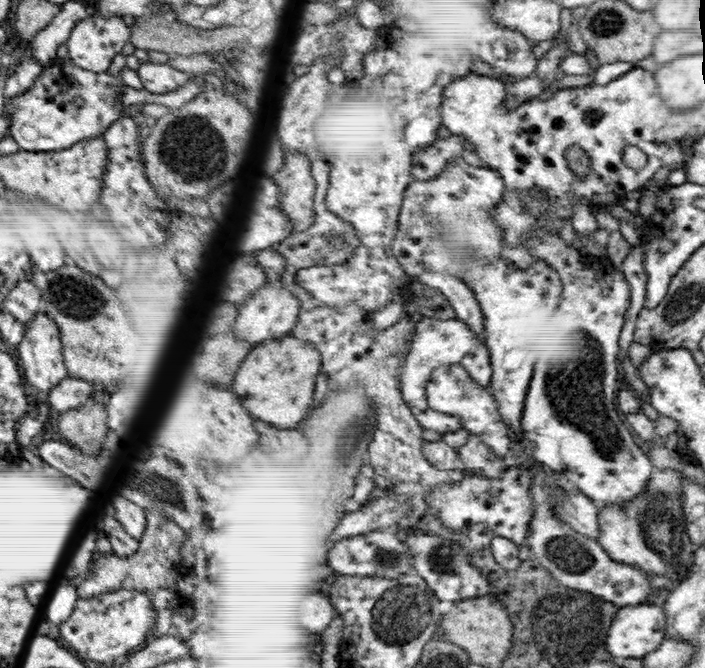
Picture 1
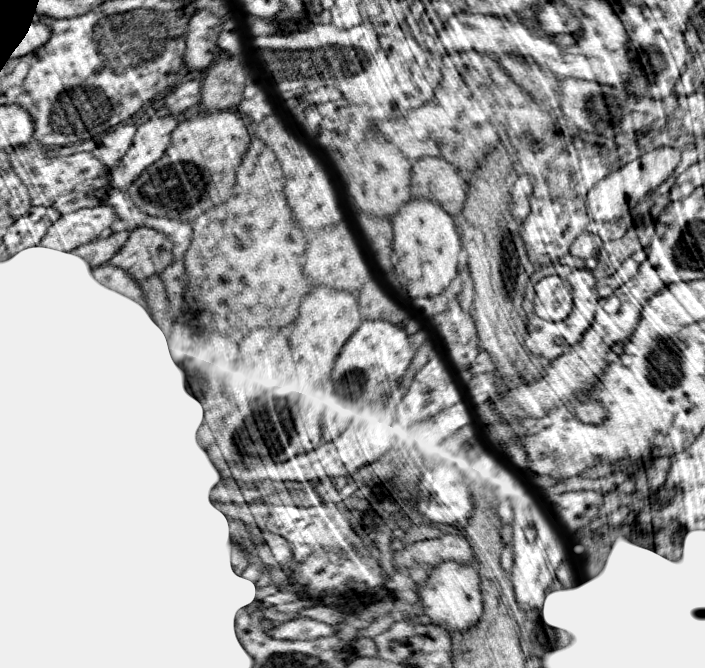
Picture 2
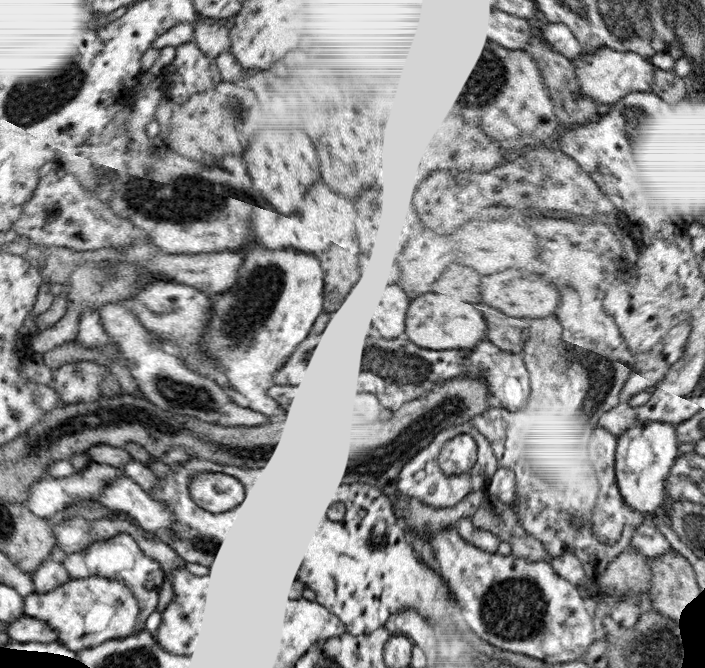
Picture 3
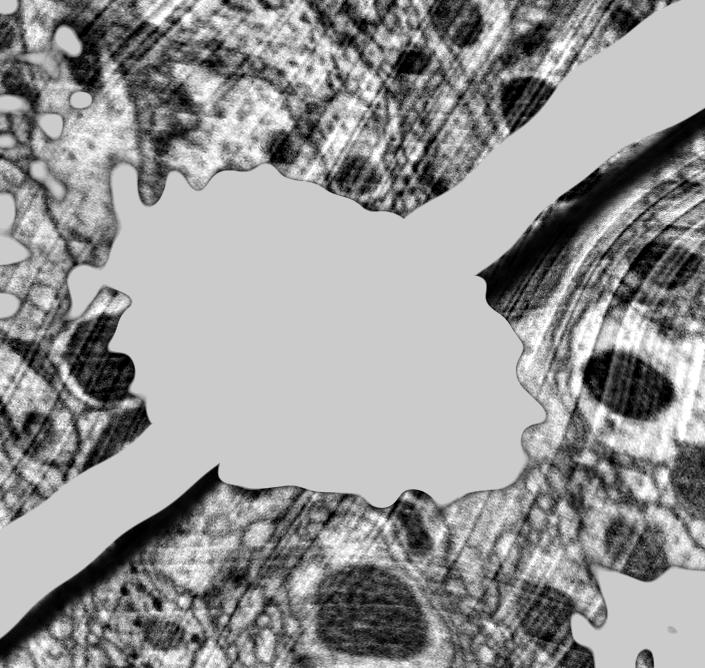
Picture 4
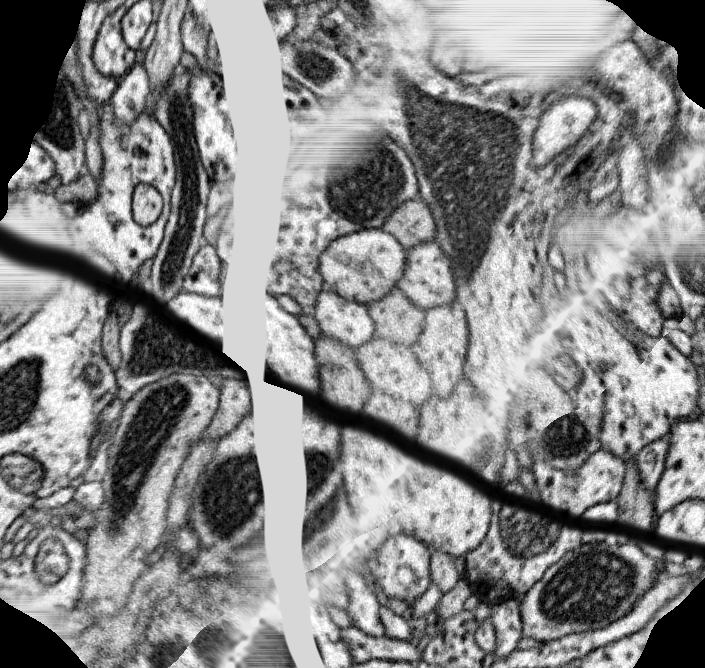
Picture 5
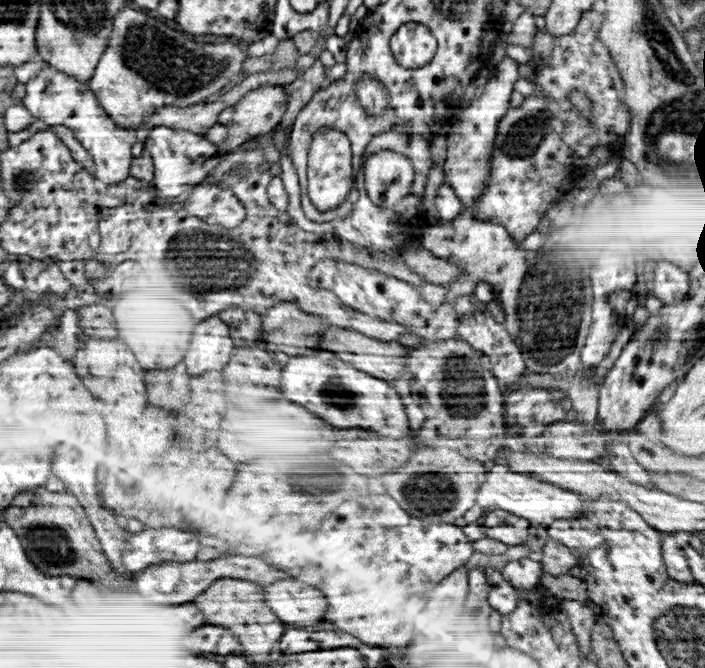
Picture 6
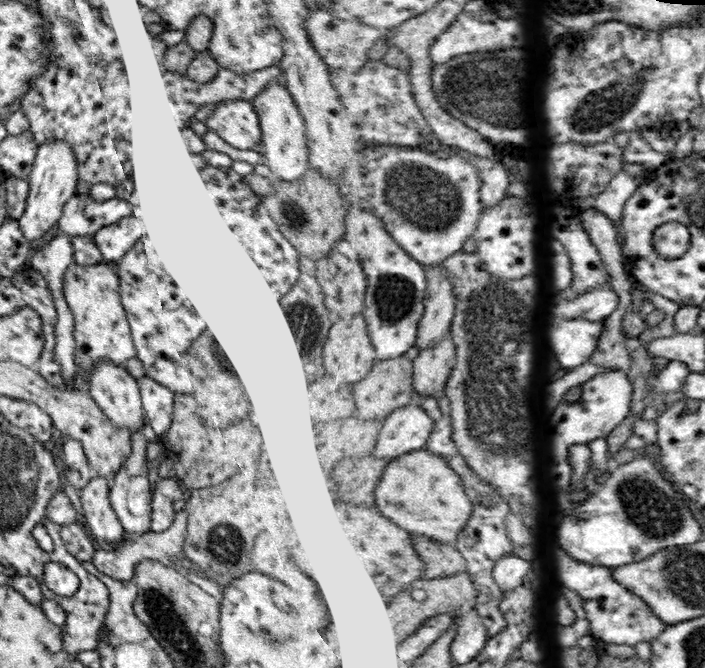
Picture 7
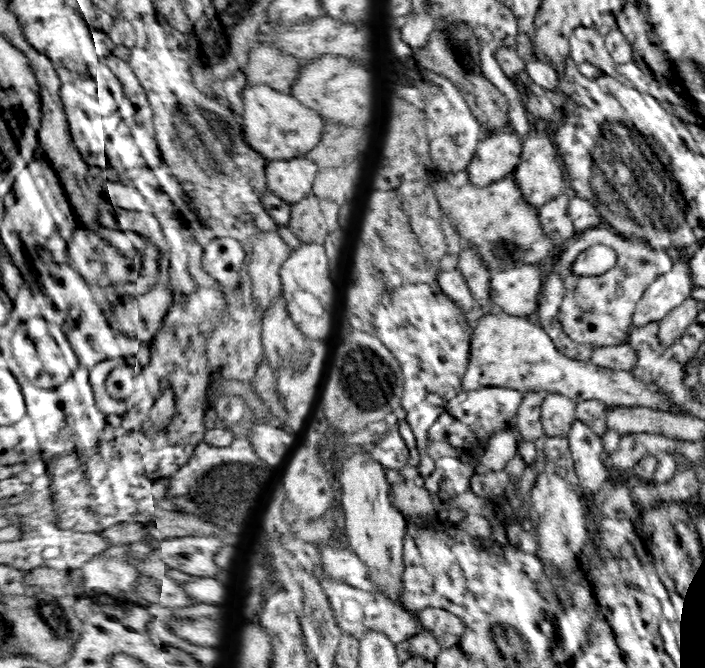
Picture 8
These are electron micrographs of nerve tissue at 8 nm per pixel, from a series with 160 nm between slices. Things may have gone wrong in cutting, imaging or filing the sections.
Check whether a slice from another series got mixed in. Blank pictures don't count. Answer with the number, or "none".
4

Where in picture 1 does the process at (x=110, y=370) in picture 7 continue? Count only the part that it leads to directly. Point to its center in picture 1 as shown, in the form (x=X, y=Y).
(x=47, y=254)

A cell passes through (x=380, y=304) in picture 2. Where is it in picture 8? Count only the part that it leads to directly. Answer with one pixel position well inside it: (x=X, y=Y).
(x=309, y=219)

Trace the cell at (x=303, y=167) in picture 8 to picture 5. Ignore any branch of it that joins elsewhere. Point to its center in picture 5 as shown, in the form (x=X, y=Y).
(x=337, y=316)

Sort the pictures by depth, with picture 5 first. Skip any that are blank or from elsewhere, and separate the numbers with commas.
5, 3, 2, 1, 8, 6, 7

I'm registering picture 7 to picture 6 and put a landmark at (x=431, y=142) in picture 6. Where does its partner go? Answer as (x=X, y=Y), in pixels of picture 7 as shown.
(x=575, y=221)

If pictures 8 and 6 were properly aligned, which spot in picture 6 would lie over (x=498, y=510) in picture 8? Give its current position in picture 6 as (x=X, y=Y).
(x=558, y=624)

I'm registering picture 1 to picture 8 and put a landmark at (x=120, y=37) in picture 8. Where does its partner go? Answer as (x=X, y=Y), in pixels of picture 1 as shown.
(x=434, y=449)

